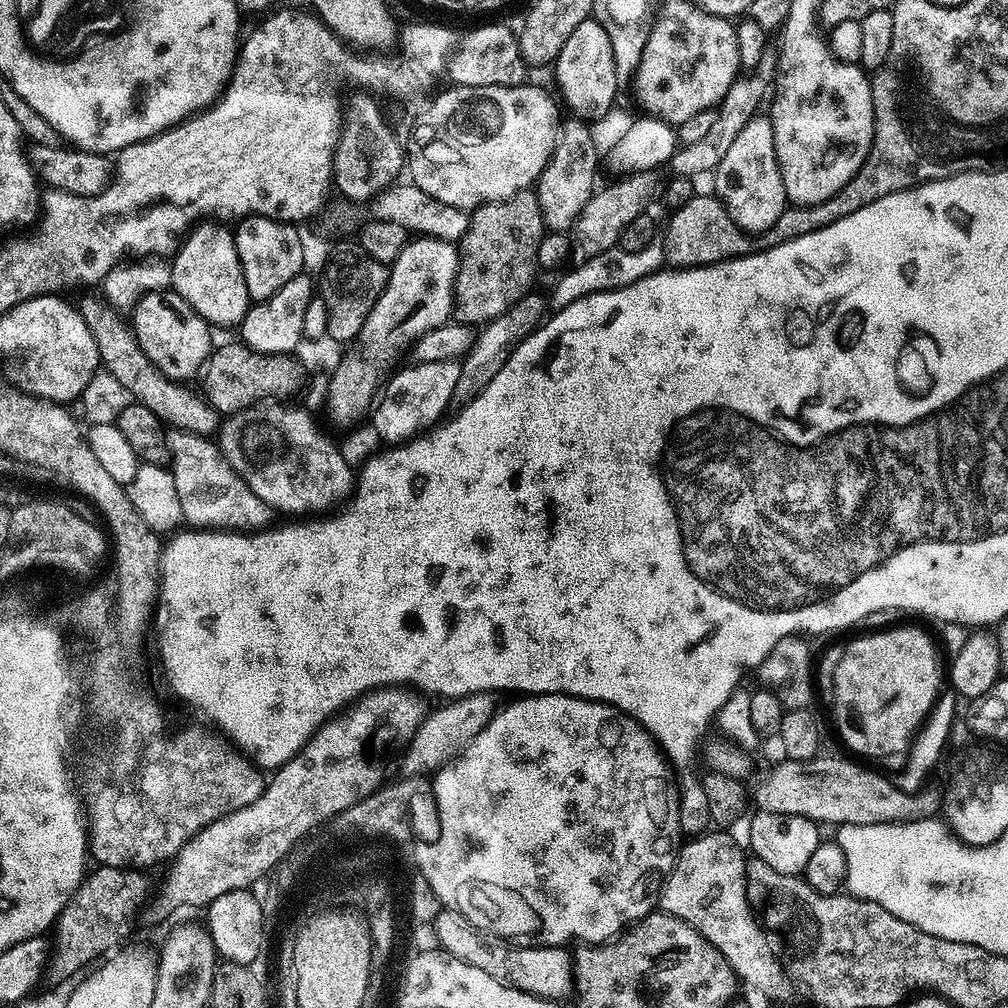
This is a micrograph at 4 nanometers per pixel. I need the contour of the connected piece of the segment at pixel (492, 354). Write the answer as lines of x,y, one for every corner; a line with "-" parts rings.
531,292
525,295
520,300
516,300
511,307
507,308
503,314
489,319
481,328
481,332
475,335
472,341
471,350
465,355
459,363
459,374
457,385
454,386
453,393
450,394
450,402
447,403
446,414
449,417
457,416
462,410
466,408
482,392
482,390
491,387
493,378
496,374
501,372
502,366
505,365
506,358
513,351
519,340
524,339
530,333
534,332
538,328
545,317
544,304
546,308
546,300
538,295
538,292

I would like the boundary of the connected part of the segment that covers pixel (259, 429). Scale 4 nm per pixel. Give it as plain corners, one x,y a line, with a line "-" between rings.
261,402
231,413
218,429
218,445
254,494
277,513
331,513
353,495
353,465
342,458
335,443
328,444
306,409
290,405

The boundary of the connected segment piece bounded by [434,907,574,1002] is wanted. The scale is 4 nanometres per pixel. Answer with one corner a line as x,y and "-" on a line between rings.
441,907
440,913
436,915
434,921
438,934
438,942
443,951
448,952
454,958
462,962
470,962
470,966
478,966
478,970
486,970
490,978
498,982
507,984
509,988
517,988
523,992
530,993
531,996
540,996
543,1000
554,1000
563,1002
574,992
574,956
569,949
564,946
521,946
516,942
509,942
507,939
491,934
485,934
475,924
471,924
462,913
454,908

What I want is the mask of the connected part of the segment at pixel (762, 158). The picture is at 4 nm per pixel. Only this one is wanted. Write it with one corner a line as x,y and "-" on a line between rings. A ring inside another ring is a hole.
757,114
742,126
738,138
734,138
730,145
730,151
722,157
722,162
718,162
714,179
716,199
722,201
732,221
743,232
765,232
778,222
778,218
782,218
785,208
789,207
788,195
776,157
772,121
767,115

